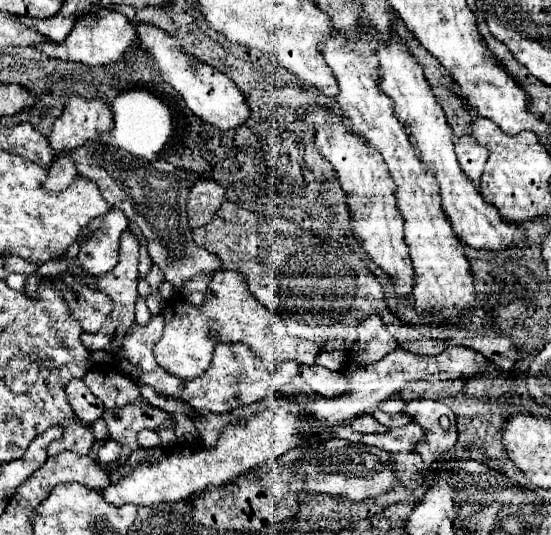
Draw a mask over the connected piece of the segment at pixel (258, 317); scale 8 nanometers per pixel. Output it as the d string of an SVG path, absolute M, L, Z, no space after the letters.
M220 270L214 274L212 282L208 284L208 292L204 298L206 304L194 306L180 298L172 298L164 304L162 316L166 318L164 334L154 346L156 362L162 364L174 376L180 378L196 378L208 366L212 352L218 342L244 342L254 348L256 356L268 362L282 362L282 360L296 360L300 364L314 364L320 346L310 340L294 338L286 334L284 320L280 314L260 306L258 300L250 294L246 286L246 276L234 270Z

